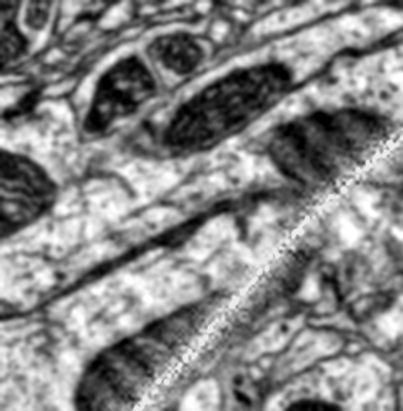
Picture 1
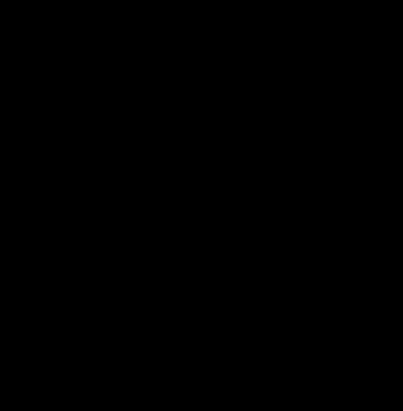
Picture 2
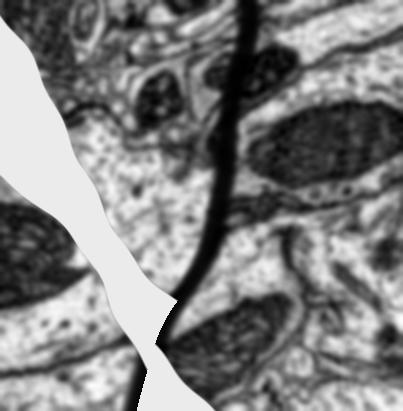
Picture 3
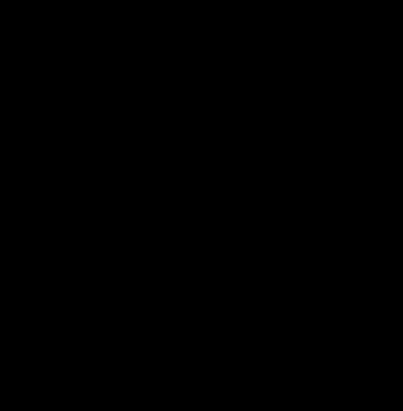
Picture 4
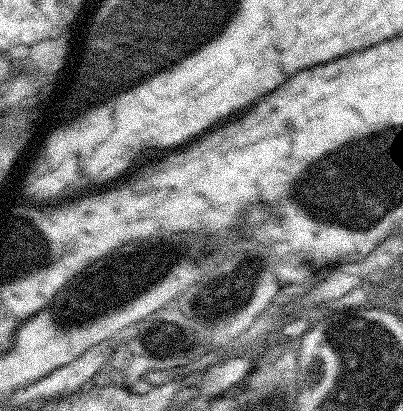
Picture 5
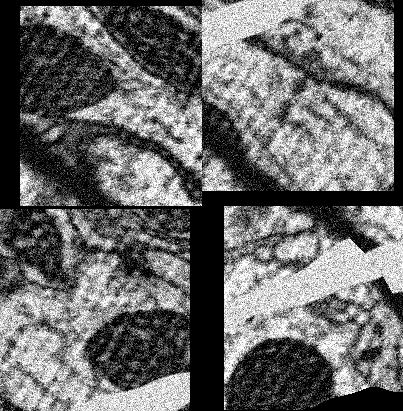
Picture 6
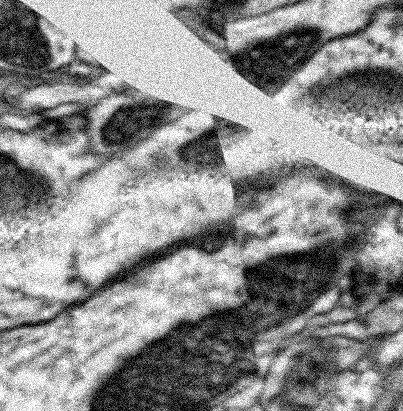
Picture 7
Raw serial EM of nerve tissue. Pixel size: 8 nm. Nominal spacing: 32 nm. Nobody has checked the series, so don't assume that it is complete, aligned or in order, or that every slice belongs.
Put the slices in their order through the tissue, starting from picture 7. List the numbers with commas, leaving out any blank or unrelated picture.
7, 5, 1, 6, 3

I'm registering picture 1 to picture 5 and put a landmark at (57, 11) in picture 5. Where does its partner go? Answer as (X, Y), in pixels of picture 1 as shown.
(318, 386)

